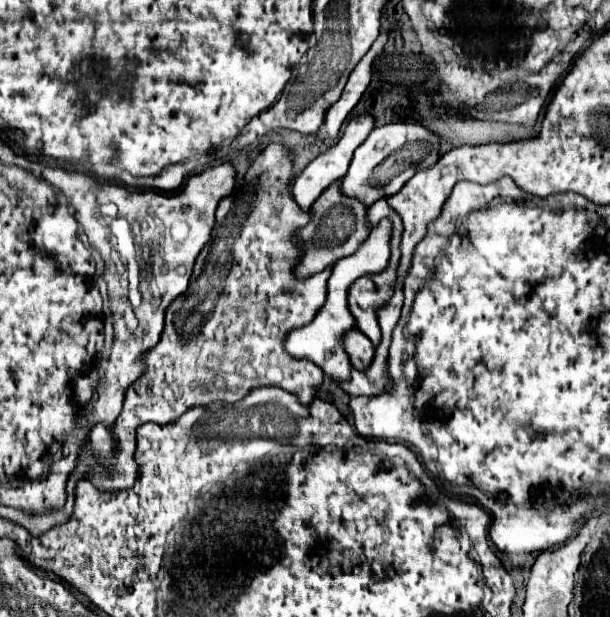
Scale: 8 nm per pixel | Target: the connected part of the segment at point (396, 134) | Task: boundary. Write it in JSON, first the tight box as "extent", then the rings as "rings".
{"extent":[340,124,438,208],"rings":[[[386,124],[374,128],[356,148],[350,170],[342,178],[340,190],[344,196],[370,208],[376,200],[396,194],[418,170],[432,166],[438,160],[438,146],[438,138],[420,124]]]}

